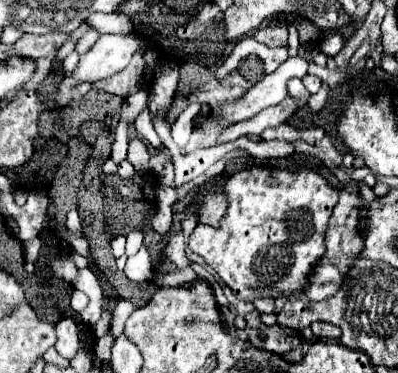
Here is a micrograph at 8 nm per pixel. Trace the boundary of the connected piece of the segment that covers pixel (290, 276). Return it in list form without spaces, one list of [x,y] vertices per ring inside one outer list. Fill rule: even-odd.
[[[261,166],[228,177],[225,191],[229,197],[229,209],[225,219],[221,219],[221,227],[213,229],[209,225],[197,225],[187,247],[199,255],[241,301],[261,297],[277,299],[303,293],[309,283],[309,273],[313,273],[317,261],[325,255],[325,233],[333,207],[339,201],[339,191],[311,169],[299,169],[293,173]]]

